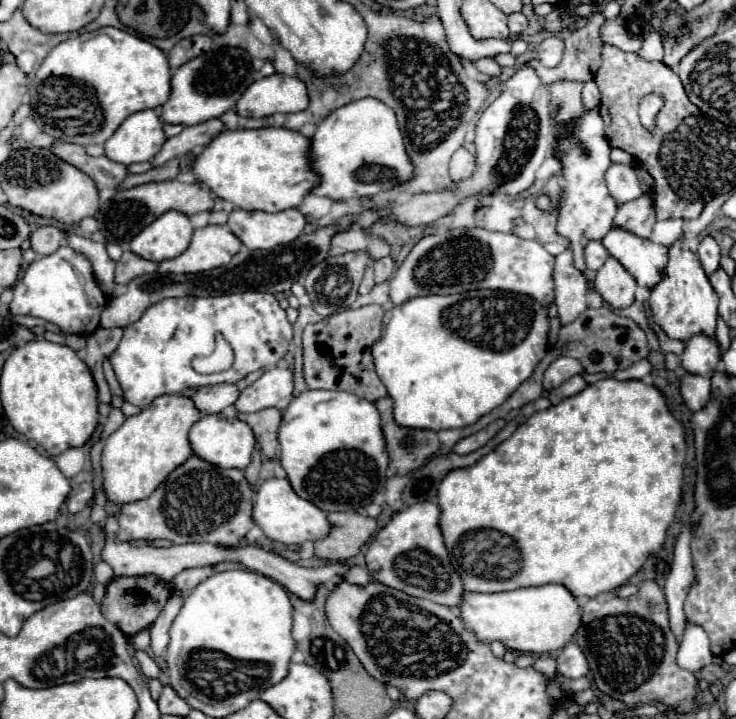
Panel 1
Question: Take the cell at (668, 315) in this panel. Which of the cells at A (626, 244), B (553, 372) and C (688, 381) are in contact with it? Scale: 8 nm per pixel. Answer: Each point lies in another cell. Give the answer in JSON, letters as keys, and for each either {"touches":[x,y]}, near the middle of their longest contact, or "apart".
{"A":{"touches":[663,271]},"B":"apart","C":"apart"}

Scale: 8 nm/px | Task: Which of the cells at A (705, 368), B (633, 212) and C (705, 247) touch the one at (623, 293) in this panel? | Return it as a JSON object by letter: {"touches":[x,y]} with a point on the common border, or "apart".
{"A":"apart","B":"apart","C":"apart"}

